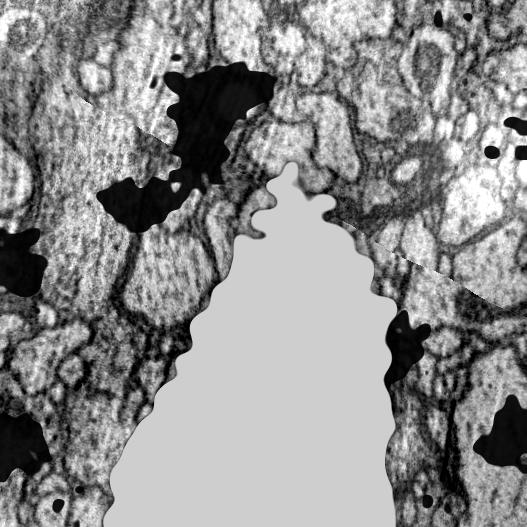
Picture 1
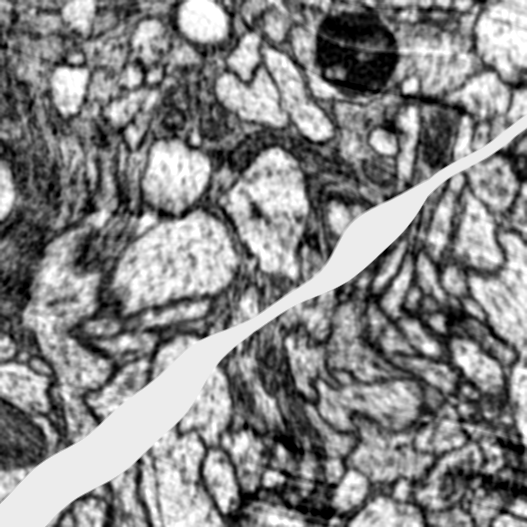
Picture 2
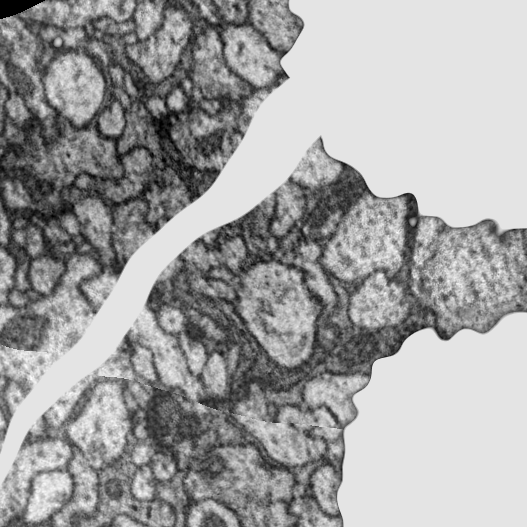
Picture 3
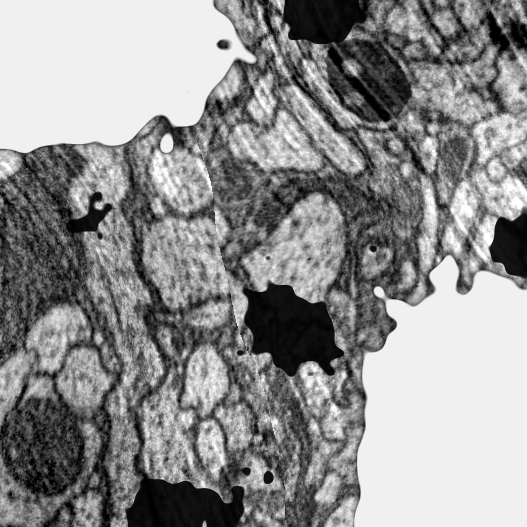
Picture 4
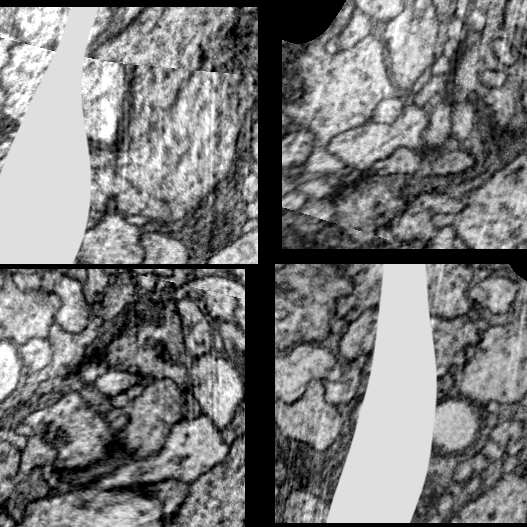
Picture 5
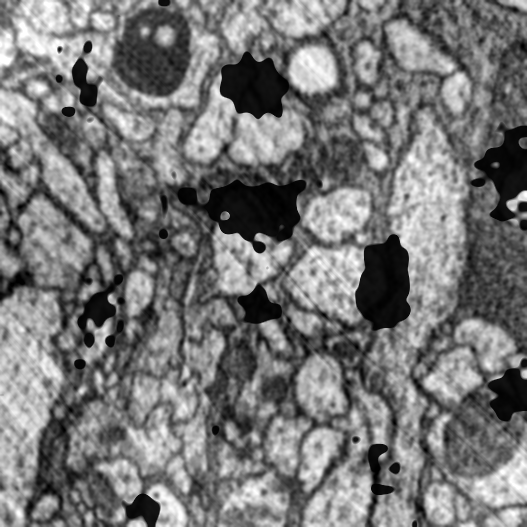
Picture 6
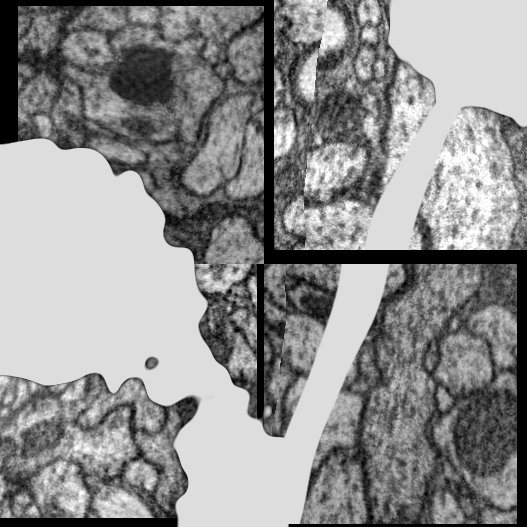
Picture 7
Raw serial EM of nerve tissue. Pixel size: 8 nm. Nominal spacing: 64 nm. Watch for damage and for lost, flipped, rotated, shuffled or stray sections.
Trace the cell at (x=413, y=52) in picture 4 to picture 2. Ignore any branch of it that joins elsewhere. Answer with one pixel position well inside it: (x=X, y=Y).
(x=410, y=15)

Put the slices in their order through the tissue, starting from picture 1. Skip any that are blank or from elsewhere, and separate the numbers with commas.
1, 3, 5, 7, 6, 4, 2

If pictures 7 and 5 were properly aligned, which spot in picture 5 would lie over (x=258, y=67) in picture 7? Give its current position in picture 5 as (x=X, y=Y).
(x=360, y=350)

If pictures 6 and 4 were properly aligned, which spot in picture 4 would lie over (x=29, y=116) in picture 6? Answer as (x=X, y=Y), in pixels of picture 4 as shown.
(x=487, y=140)

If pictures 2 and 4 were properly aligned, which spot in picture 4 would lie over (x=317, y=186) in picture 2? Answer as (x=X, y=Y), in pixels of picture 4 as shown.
(x=356, y=230)

